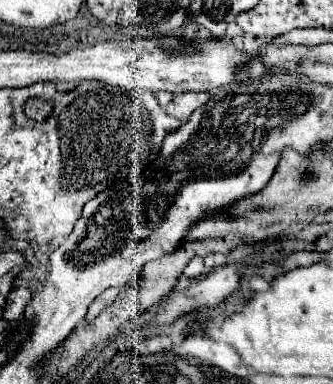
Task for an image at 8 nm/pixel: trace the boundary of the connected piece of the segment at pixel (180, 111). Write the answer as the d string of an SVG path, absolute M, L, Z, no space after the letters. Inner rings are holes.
M183 93L183 95L175 95L173 101L165 107L165 111L167 111L167 115L173 115L181 123L185 123L195 109L199 109L201 105L207 103L209 97L211 95L207 95L207 93Z

